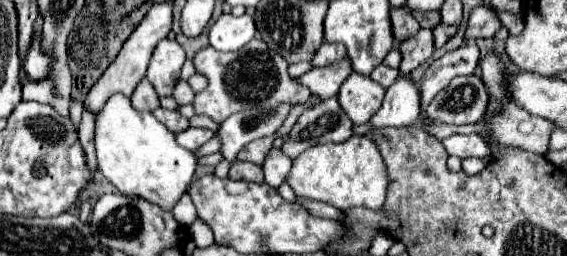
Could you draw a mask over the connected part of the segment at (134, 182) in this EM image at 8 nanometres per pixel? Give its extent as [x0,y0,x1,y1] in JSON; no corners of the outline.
[95,94,197,210]

